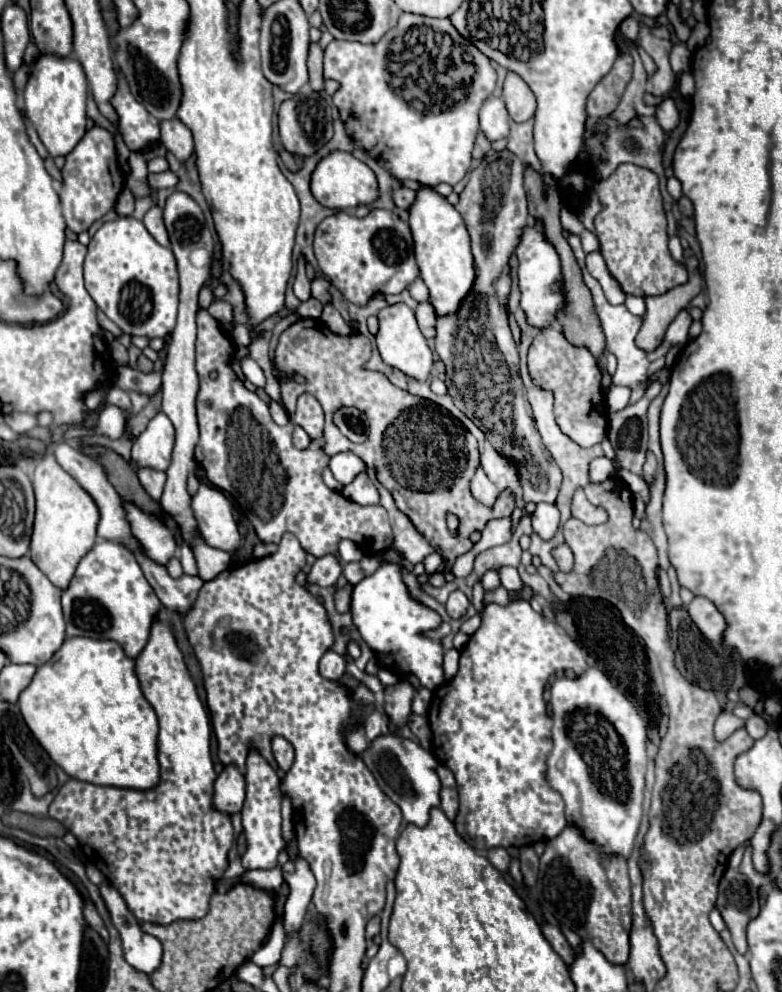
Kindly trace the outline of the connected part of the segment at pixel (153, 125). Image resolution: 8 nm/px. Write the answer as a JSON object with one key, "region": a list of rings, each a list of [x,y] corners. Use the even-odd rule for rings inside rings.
{"region":[[[124,79],[118,81],[118,91],[112,105],[120,117],[120,133],[130,151],[144,151],[148,145],[160,141],[160,121],[152,117],[128,91]]]}

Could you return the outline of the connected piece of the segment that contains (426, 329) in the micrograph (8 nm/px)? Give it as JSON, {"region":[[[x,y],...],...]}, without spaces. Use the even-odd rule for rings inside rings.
{"region":[[[428,301],[418,303],[416,319],[418,319],[418,327],[420,327],[422,335],[426,339],[432,339],[436,335],[436,313],[434,313],[434,307]]]}

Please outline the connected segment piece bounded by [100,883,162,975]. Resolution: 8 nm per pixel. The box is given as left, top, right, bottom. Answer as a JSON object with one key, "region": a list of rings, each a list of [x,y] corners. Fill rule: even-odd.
{"region":[[[110,883],[100,885],[100,895],[106,903],[106,909],[110,913],[114,927],[120,933],[124,959],[134,969],[150,975],[160,965],[160,959],[162,959],[160,941],[154,935],[148,935],[140,929],[140,923],[134,917],[134,913],[130,913],[124,897]]]}

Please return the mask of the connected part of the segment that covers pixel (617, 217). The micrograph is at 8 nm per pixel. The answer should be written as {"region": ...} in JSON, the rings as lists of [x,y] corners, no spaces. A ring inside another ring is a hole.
{"region":[[[622,163],[608,179],[598,181],[594,191],[604,207],[594,219],[600,253],[610,275],[620,283],[622,291],[626,295],[650,297],[662,295],[672,287],[686,283],[686,267],[672,261],[668,253],[666,215],[662,209],[658,177],[644,167]]]}

